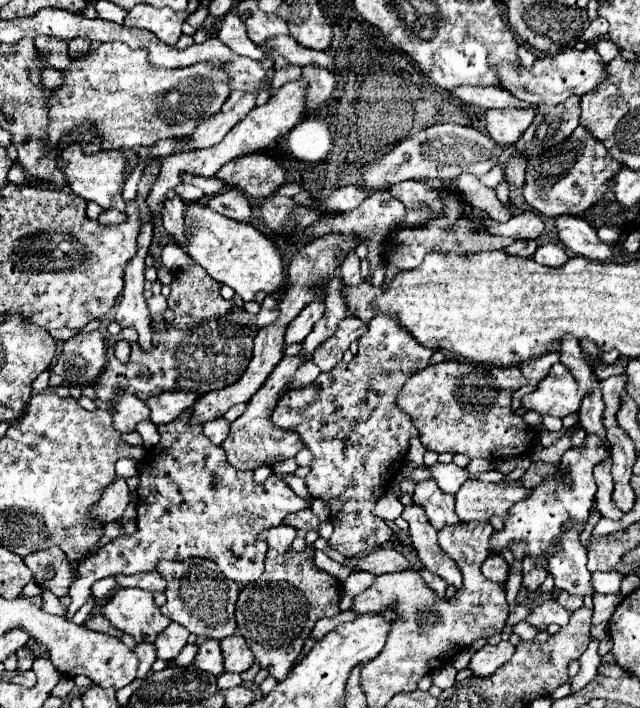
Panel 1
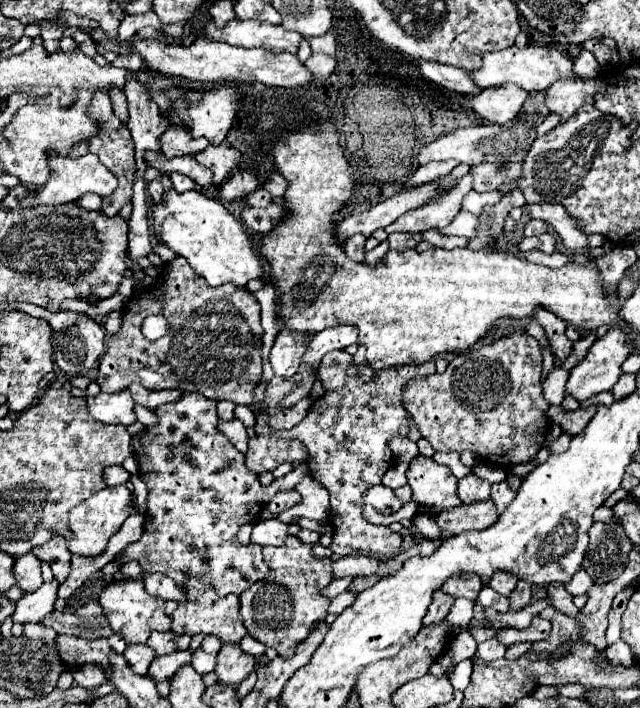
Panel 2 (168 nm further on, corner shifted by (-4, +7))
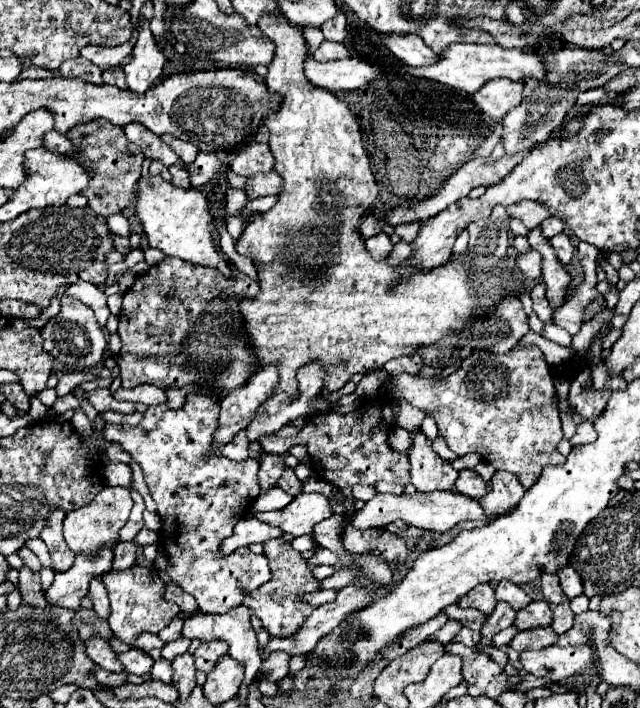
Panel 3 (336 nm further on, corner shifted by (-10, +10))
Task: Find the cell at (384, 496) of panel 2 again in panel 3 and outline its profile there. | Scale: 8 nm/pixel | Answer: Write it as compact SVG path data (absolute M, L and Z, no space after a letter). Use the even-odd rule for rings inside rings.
M354 484L352 486L352 496L354 500L362 500L362 502L368 502L370 498L374 498L376 490L372 486L364 486L364 484Z

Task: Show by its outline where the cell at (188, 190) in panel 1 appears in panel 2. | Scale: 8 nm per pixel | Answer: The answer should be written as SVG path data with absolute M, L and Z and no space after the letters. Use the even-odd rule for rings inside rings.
M172 173L172 175L170 175L170 181L172 181L172 185L174 185L174 189L176 189L178 193L184 193L184 191L196 187L196 183L194 183L190 177L180 175L180 173Z

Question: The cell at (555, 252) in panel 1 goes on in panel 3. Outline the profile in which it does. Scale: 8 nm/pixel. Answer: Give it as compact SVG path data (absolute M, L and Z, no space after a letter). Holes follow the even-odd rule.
M532 250L532 252L528 252L528 254L520 254L520 256L516 258L516 264L518 264L520 272L522 272L528 280L536 280L536 278L542 276L542 274L540 274L540 254L538 254L536 250Z

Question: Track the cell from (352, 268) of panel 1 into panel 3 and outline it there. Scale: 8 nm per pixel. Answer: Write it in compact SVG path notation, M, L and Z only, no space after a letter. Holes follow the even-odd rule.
M368 216L368 218L362 222L362 226L360 226L362 238L370 238L370 236L376 236L376 234L380 234L380 232L382 232L382 222L380 222L378 218L374 218L374 216Z

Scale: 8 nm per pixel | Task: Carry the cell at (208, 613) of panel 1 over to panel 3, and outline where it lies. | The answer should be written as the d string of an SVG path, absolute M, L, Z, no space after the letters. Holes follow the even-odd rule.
M238 606L236 610L230 610L226 614L198 614L192 618L184 620L184 628L182 628L182 636L184 638L200 638L200 640L224 640L228 644L228 654L232 658L236 658L238 662L244 664L244 680L242 684L250 686L252 680L256 680L258 670L262 666L262 658L258 654L258 640L256 640L256 632L252 630L250 624L250 614L246 606Z

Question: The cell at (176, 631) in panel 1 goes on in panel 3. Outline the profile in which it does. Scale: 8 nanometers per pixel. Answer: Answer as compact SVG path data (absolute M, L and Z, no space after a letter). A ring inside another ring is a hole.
M140 634L140 636L136 638L136 642L132 644L132 648L146 652L152 660L160 660L160 658L162 658L162 656L160 656L162 646L164 646L164 642L160 642L160 638L154 636L154 634Z

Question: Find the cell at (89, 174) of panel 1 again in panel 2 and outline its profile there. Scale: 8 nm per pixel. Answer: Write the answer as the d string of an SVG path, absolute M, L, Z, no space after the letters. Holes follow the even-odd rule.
M88 153L84 157L78 157L78 159L72 159L72 157L50 157L50 167L52 167L50 181L42 189L38 189L34 195L30 195L26 199L28 205L62 205L62 203L76 201L86 193L98 193L100 197L108 197L118 187L118 179L114 177L114 173L110 173L100 163L98 155L94 155L94 153Z

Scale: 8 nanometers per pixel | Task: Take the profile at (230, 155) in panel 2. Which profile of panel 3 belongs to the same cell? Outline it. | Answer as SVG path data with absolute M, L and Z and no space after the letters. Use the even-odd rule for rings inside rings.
M200 152L198 158L188 166L192 188L200 188L208 180L212 180L214 172L218 172L218 168L220 168L220 162L218 162L218 158L214 154Z

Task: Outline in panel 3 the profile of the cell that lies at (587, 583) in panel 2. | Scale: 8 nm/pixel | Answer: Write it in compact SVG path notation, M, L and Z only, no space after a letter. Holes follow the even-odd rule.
M562 566L556 574L558 574L560 586L562 586L562 590L564 590L564 594L568 598L574 598L574 596L580 596L582 594L580 576L576 574L576 570L572 570L572 566Z

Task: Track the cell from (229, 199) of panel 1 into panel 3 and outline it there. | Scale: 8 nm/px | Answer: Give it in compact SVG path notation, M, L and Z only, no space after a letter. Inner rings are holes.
M252 144L248 148L244 148L230 164L230 168L238 174L238 176L246 176L250 178L252 174L258 172L270 172L274 168L274 156L268 148L268 144Z

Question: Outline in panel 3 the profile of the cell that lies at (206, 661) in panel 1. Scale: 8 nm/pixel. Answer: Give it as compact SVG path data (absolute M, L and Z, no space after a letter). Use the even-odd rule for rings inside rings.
M212 640L212 642L202 642L202 646L194 652L194 660L196 660L196 668L202 672L210 672L216 662L228 654L228 646L226 642L220 640Z

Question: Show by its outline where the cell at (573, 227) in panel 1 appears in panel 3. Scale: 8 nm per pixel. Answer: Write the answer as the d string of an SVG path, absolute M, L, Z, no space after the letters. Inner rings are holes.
M524 200L524 202L518 202L518 204L512 204L506 208L508 210L508 216L510 218L518 218L522 220L522 224L532 230L536 228L544 218L550 216L548 208L542 206L540 202L532 202L532 200Z

